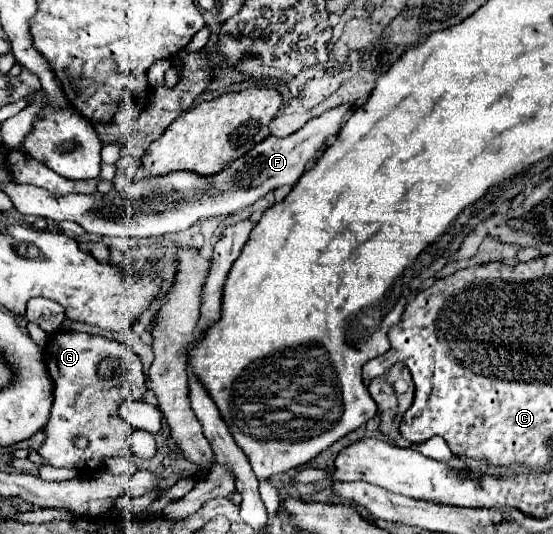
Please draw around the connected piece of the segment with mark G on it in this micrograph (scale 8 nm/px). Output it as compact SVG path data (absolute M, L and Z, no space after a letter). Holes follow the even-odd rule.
M55 332L43 350L43 360L47 366L47 372L53 380L53 410L51 410L51 418L47 422L45 434L47 440L43 442L43 446L39 448L39 454L55 468L65 468L65 466L75 466L81 474L89 468L89 466L101 466L103 458L109 456L129 456L129 436L137 430L131 424L127 424L121 414L119 414L119 406L125 400L143 400L145 392L147 392L147 374L143 370L141 358L131 352L125 344L115 342L115 340L107 340L103 336L91 336L91 334L77 334L77 332ZM103 358L117 358L119 366L121 366L121 374L117 374L111 380L101 380L97 378L97 366ZM75 436L87 436L89 438L89 446L79 450L73 444Z

